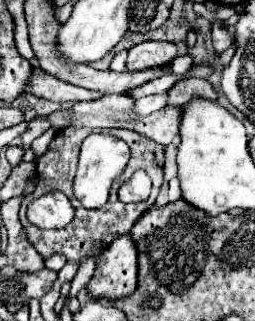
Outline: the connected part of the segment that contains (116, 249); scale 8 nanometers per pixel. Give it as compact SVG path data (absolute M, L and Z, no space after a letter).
M122 235L98 257L94 277L86 291L96 301L118 301L134 293L138 275L136 247L130 235Z

